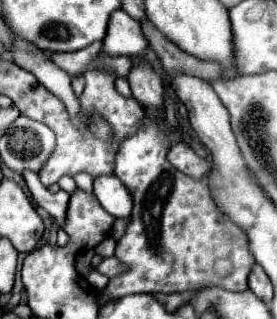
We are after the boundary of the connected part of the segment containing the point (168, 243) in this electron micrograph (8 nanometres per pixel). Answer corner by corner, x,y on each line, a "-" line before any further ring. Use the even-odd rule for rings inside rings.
144,107
144,115
148,119
142,119
142,127
138,129
138,133
124,139
116,153
114,175
130,191
134,207
132,207
132,217
126,225
126,233
116,243
116,253
114,253
118,261
126,265
126,271
110,279
106,287
110,299
120,299
132,293
180,293
202,287
246,291
250,267
256,263
254,255
250,255
246,235
238,225
230,223
230,219
226,219
226,215
222,215
222,211
216,207
208,189
208,177
196,181
182,175
178,169
170,165
166,153
174,147
174,143
183,141
182,131
174,129
172,133
172,129
160,127
160,121
166,121
166,113
162,109

